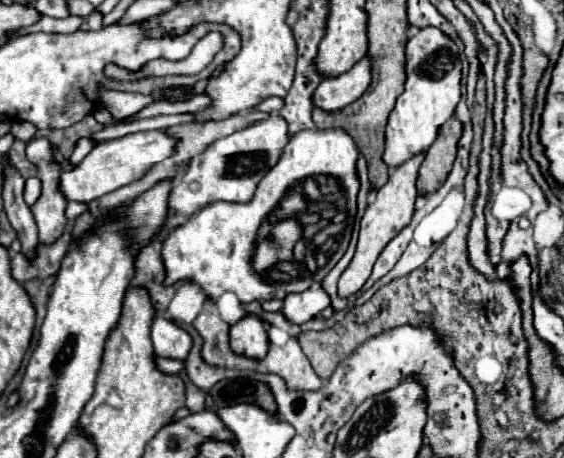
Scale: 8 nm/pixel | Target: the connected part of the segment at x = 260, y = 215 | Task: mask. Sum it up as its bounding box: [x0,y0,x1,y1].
[163,128,359,302]

